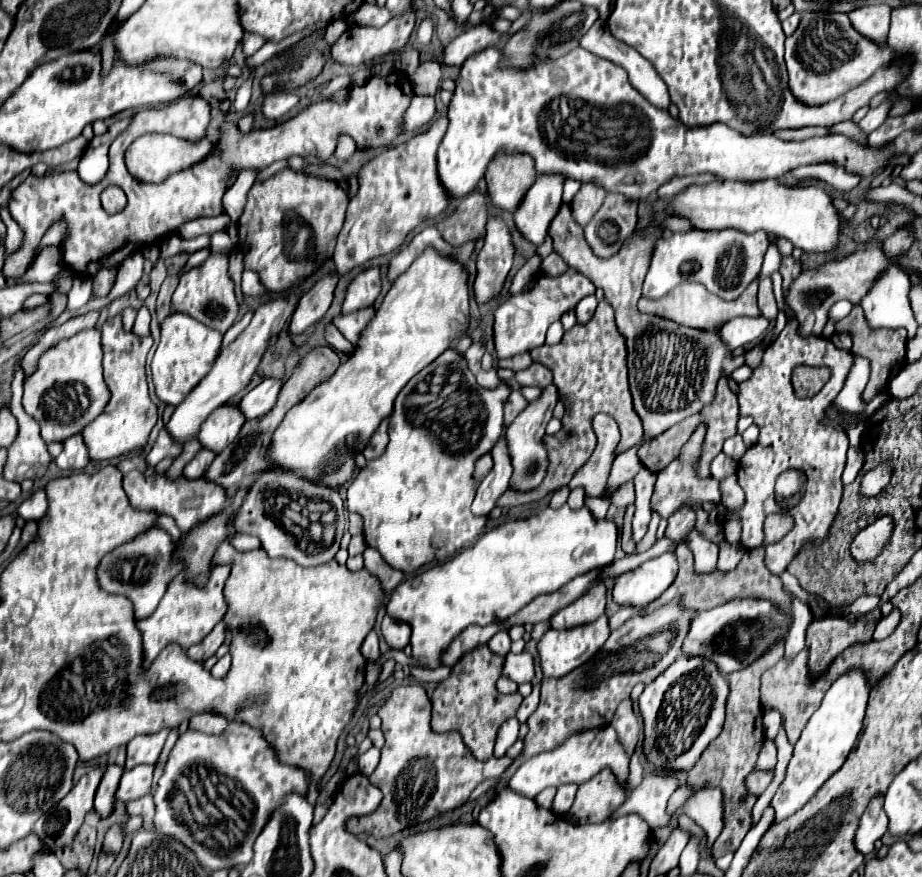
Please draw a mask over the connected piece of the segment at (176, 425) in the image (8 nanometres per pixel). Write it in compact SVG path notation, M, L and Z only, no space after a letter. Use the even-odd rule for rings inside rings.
M289 297L289 299L273 299L273 301L261 305L261 307L255 311L249 327L247 327L229 347L225 347L225 349L219 353L219 359L215 361L215 365L213 365L211 373L207 375L207 379L203 379L203 381L199 383L199 387L195 387L195 391L191 391L191 395L187 395L187 399L185 399L183 403L179 403L179 407L175 407L175 413L171 415L169 423L165 425L167 433L171 435L171 439L175 439L175 443L181 443L181 445L183 445L183 443L195 439L197 433L199 433L201 423L203 423L217 407L221 407L221 405L227 403L235 393L239 393L241 389L247 387L247 383L251 381L251 377L253 377L253 373L255 373L255 369L257 369L257 365L259 365L259 361L261 361L261 355L263 355L265 349L267 349L269 337L277 335L277 333L283 329L283 325L285 325L285 323L289 321L289 317L291 317L295 305L297 305L297 299L295 299L295 297Z

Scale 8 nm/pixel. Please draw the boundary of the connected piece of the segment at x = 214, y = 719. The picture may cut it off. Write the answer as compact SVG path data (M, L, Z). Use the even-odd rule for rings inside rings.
M199 713L189 721L191 731L203 731L207 735L221 735L227 729L229 721L217 713Z

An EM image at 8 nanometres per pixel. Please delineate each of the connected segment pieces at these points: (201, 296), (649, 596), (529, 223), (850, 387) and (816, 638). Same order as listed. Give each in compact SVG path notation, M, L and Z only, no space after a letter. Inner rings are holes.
M211 255L203 265L199 265L199 275L181 277L173 293L173 309L187 313L193 319L201 321L203 325L225 333L237 319L237 311L239 311L239 305L233 293L233 281L227 273L227 257Z
M663 553L661 557L649 559L633 571L617 575L613 587L613 601L621 607L645 607L673 583L675 575L675 555Z
M539 175L523 197L523 203L519 203L517 211L513 213L515 227L519 229L523 239L533 243L535 247L543 245L549 223L561 207L563 179L563 175Z
M855 355L855 363L847 375L847 381L841 389L841 393L835 397L835 407L847 411L847 413L855 413L855 415L863 415L863 417L871 417L879 407L883 407L883 401L887 401L887 395L877 395L871 401L863 399L863 391L865 385L869 381L871 369L867 359L857 357Z
M817 617L807 627L805 647L809 651L809 673L815 681L827 667L853 643L869 643L871 633L849 633L849 623L843 617Z

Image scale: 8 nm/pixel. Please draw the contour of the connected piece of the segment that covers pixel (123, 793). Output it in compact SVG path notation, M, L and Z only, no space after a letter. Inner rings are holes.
M139 765L131 771L125 771L119 789L115 793L115 799L123 803L141 799L151 791L151 779L153 779L153 765Z

